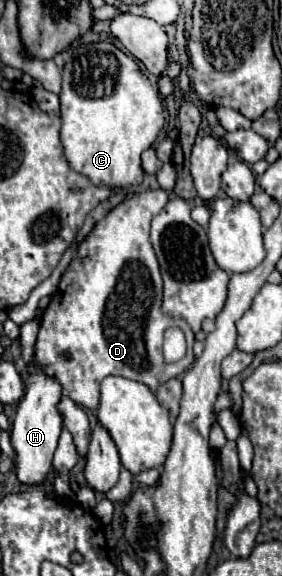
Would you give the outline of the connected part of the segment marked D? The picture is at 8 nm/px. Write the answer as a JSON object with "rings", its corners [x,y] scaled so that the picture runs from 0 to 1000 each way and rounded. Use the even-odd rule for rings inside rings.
{"rings":[[[578,328],[450,335],[450,342],[415,359],[401,359],[358,384],[337,387],[330,401],[280,425],[273,446],[223,474],[174,533],[152,540],[145,575],[124,599],[124,623],[145,630],[145,637],[160,637],[160,644],[174,644],[174,651],[202,651],[223,679],[273,703],[344,710],[351,672],[379,651],[422,651],[514,665],[543,682],[557,682],[571,665],[649,651],[684,634],[684,575],[649,554],[606,554],[571,543],[578,491],[564,457],[528,418],[535,380],[592,356],[592,349],[599,339]],[[599,568],[635,568],[663,585],[663,616],[606,634],[578,627],[578,578]]]}

